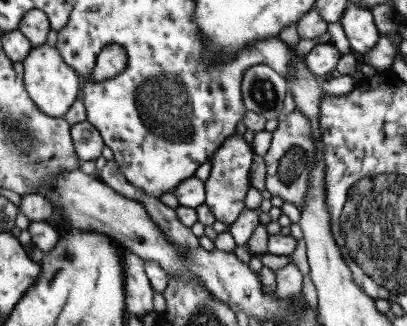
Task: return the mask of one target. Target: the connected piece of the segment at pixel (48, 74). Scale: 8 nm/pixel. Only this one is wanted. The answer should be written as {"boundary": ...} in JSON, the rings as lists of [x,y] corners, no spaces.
{"boundary":[[[43,43],[31,47],[22,60],[22,81],[24,89],[37,109],[50,117],[62,117],[73,101],[79,97],[78,76],[63,62],[59,51],[54,46]]]}

